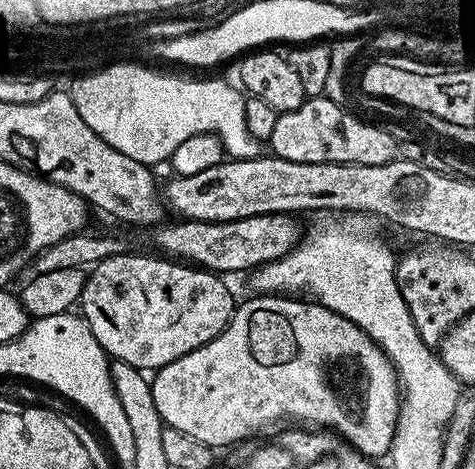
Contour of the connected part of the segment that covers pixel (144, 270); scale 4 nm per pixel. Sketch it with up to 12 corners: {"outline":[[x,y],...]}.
{"outline":[[129,252],[87,271],[104,353],[154,372],[234,309],[223,277]]}

